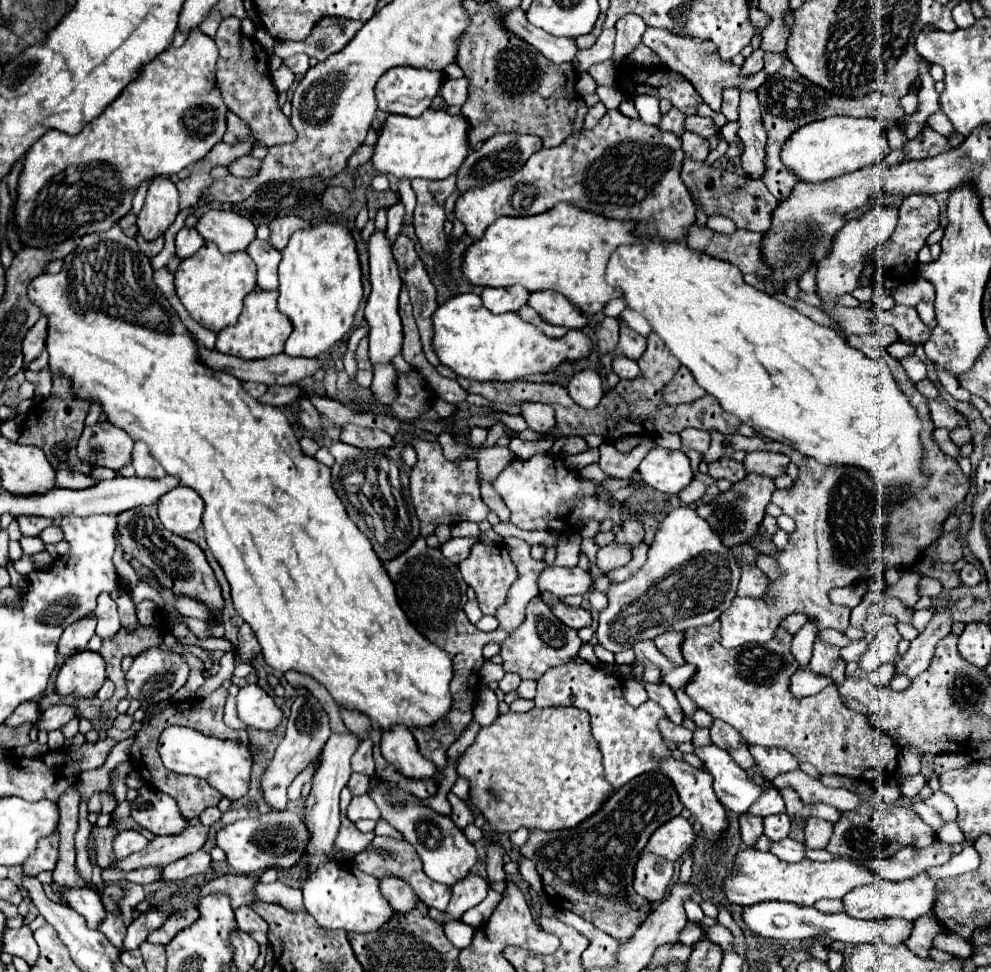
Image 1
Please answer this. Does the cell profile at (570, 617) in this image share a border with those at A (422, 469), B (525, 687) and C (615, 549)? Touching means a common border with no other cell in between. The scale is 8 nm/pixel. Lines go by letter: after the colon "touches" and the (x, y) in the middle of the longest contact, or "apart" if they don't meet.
A: apart
B: apart
C: apart

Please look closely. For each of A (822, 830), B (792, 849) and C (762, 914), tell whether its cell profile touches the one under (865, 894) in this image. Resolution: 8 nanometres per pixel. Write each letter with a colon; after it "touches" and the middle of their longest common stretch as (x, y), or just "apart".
A: apart
B: apart
C: touches (877, 919)

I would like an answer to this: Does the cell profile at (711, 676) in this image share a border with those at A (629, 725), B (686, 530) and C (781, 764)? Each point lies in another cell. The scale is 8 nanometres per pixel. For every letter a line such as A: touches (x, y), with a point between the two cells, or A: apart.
A: apart
B: touches (700, 626)
C: touches (777, 746)

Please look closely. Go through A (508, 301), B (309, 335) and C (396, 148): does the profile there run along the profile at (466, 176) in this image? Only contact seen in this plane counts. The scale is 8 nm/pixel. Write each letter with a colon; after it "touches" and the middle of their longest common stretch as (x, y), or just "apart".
A: apart
B: apart
C: touches (463, 161)

